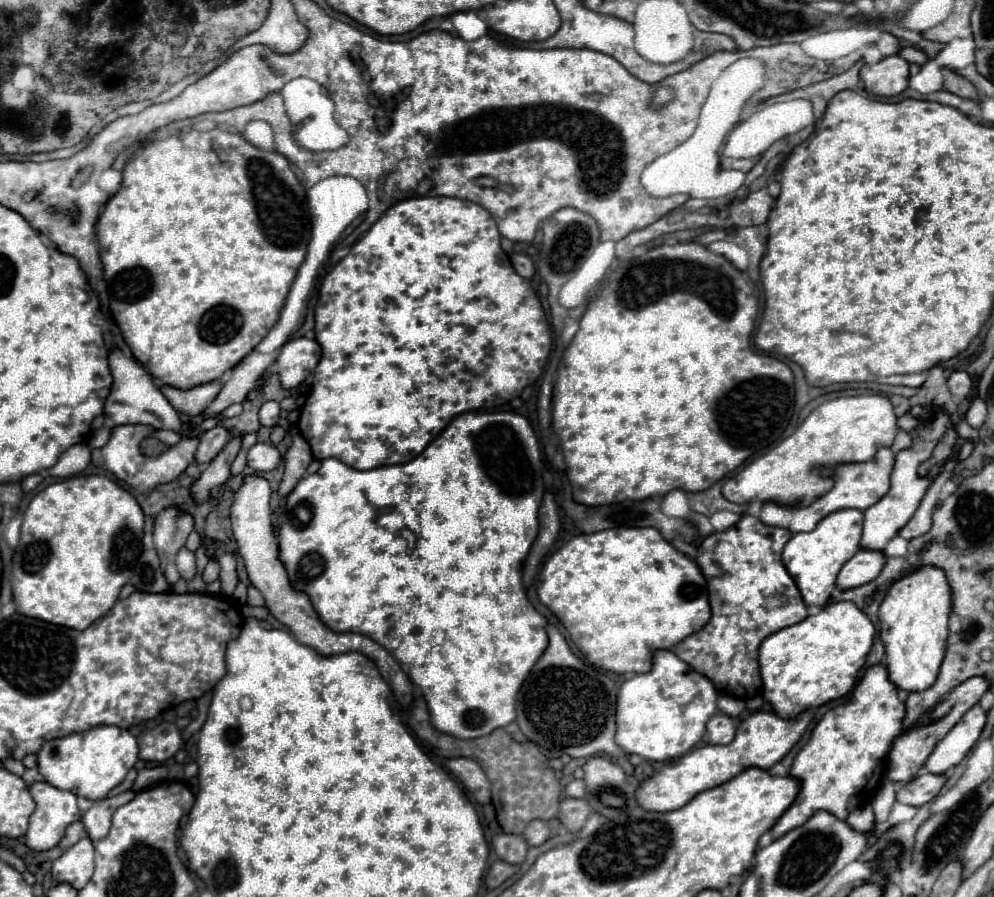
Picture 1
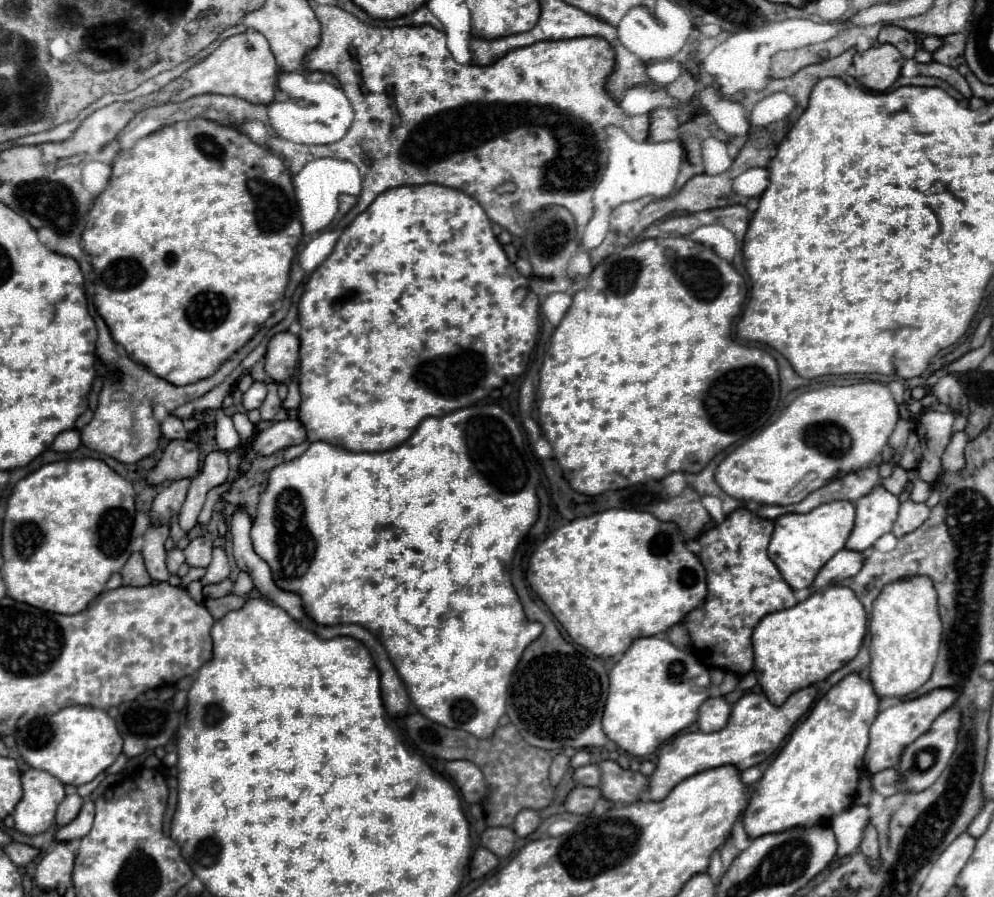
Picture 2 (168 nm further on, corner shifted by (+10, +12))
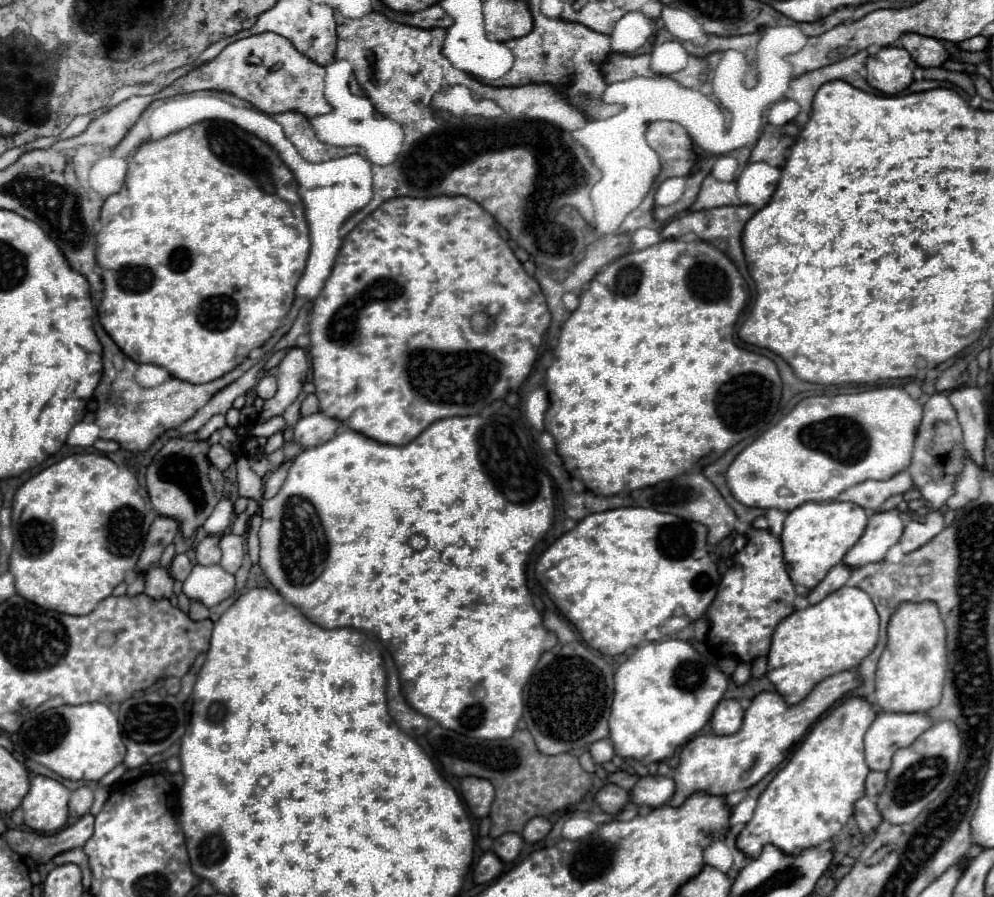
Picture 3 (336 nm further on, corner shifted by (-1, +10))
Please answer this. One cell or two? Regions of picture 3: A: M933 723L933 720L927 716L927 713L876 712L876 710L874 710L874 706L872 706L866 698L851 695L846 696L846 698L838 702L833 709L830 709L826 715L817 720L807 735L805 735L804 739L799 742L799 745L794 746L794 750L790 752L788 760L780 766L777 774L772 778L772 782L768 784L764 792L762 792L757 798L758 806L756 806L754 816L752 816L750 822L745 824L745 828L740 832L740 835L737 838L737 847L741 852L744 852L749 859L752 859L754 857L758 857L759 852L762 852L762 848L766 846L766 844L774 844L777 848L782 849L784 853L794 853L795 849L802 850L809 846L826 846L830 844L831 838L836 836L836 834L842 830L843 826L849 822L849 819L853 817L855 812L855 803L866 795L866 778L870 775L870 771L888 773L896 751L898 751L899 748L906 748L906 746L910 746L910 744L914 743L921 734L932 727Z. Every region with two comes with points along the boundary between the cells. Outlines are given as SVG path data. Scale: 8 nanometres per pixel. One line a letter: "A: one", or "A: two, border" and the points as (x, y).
A: two, border (879, 712), (863, 735), (864, 758), (870, 770)

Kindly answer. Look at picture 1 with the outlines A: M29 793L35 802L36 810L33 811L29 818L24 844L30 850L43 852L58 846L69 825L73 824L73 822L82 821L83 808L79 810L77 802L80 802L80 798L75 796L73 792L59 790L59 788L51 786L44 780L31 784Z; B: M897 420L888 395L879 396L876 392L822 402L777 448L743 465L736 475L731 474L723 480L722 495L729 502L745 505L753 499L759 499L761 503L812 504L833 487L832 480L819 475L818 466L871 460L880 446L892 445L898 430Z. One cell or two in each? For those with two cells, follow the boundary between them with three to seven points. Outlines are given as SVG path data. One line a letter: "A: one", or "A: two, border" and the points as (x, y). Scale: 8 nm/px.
A: one
B: one

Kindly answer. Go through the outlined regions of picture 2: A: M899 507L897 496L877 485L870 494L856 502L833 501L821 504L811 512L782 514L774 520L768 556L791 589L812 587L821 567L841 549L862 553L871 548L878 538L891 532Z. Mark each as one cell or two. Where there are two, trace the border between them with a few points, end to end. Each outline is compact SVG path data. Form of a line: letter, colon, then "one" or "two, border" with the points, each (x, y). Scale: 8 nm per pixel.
A: two, border (854, 502), (855, 517), (853, 527), (844, 543), (844, 548)

